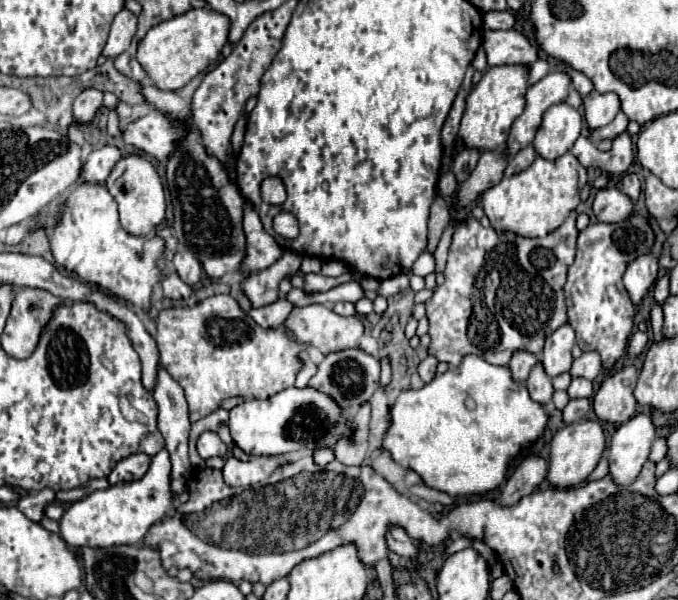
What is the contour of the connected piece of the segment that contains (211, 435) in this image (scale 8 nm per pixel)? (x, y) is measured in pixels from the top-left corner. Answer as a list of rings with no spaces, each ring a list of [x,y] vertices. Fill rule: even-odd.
[[[204,431],[200,437],[198,437],[198,453],[202,459],[208,459],[208,457],[224,457],[226,453],[226,445],[222,443],[222,439],[214,433],[214,431]]]

